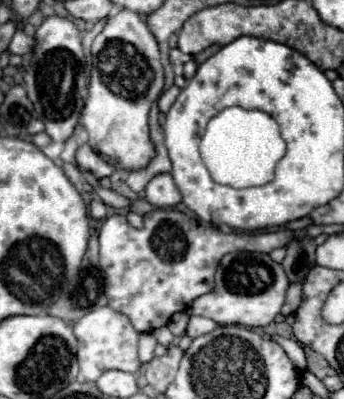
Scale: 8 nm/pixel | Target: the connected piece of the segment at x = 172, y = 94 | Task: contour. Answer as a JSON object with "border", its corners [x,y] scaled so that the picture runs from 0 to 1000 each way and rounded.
{"border":[[[494,216],[494,221],[465,241],[465,251],[459,251],[465,276],[471,276],[471,281],[488,281],[494,266],[506,261],[506,251],[517,246],[517,236],[523,236],[523,221],[517,221],[517,216]]]}

